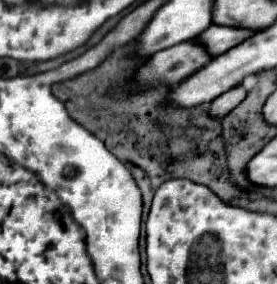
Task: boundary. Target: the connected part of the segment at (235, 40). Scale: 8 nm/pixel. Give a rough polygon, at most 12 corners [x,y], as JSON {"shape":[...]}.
{"shape":[[206,28],[196,42],[208,54],[220,56],[248,38],[250,30]]}

